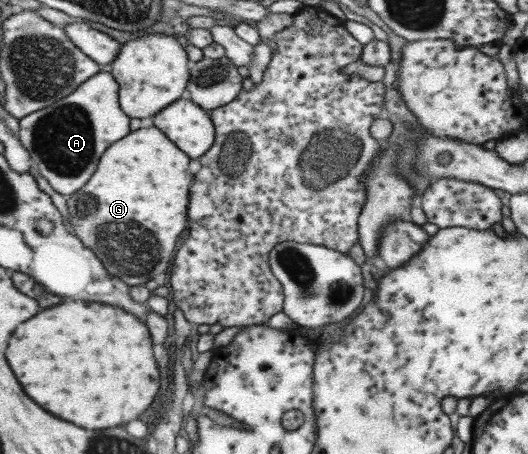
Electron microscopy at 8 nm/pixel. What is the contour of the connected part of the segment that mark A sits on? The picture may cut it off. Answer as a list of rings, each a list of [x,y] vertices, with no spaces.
[[[100,71],[82,82],[74,93],[58,100],[42,110],[36,110],[32,114],[19,119],[20,134],[19,139],[22,146],[30,153],[32,164],[38,168],[37,175],[41,175],[56,192],[62,195],[74,194],[78,192],[90,180],[100,156],[106,152],[106,148],[130,134],[130,117],[119,105],[119,85],[116,79],[109,72]]]

